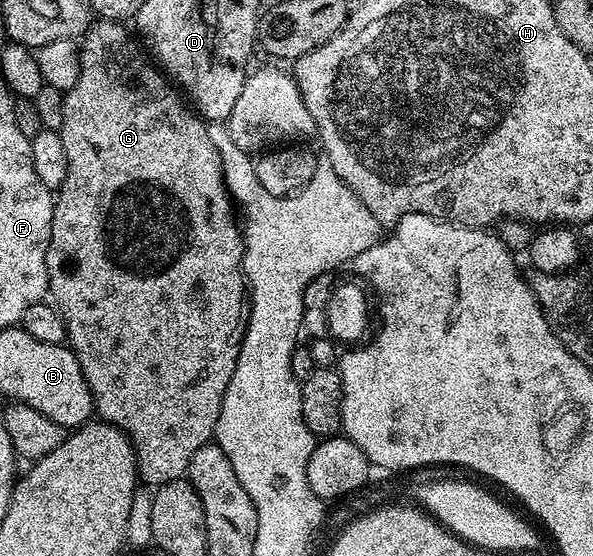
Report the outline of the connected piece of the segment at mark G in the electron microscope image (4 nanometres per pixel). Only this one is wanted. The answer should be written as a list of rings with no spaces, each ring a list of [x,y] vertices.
[[[96,18],[79,43],[81,77],[77,77],[77,85],[64,94],[63,127],[58,131],[65,145],[67,168],[65,181],[55,195],[51,240],[47,250],[47,278],[53,306],[63,319],[66,342],[77,357],[81,373],[91,390],[94,414],[102,422],[111,423],[127,434],[131,448],[135,450],[138,478],[142,482],[144,479],[148,483],[144,484],[154,489],[174,479],[184,478],[193,453],[214,440],[225,389],[233,377],[233,369],[237,369],[239,345],[249,318],[249,288],[241,270],[245,235],[240,224],[239,227],[235,224],[235,215],[231,212],[233,200],[223,179],[221,157],[217,149],[213,149],[213,140],[209,138],[207,123],[188,106],[172,80],[144,54],[132,32],[123,27],[126,26],[114,19]]]

